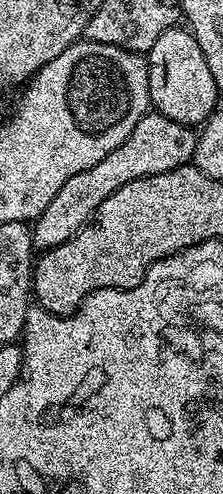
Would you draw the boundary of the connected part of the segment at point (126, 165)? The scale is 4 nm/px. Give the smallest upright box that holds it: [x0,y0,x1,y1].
[32,110,197,250]

